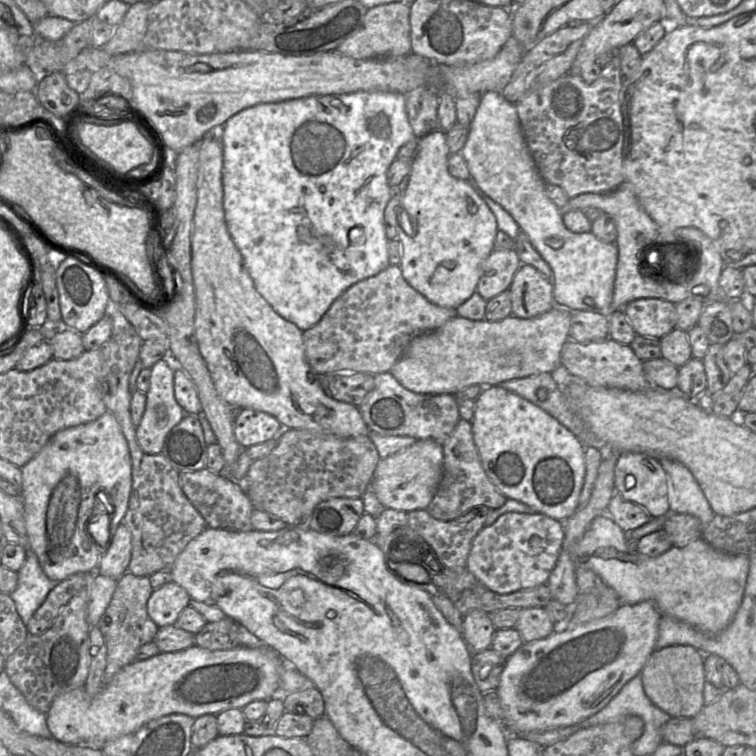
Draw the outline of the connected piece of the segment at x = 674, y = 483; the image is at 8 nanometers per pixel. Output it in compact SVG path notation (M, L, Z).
M671 459L658 460L667 478L670 513L695 516L702 524L705 519L714 518L715 514L689 469Z

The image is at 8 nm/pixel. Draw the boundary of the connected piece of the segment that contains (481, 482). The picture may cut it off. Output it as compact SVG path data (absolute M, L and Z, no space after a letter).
M460 418L452 434L442 445L444 458L441 481L431 503L426 508L432 517L441 521L450 521L477 506L486 506L493 510L505 504L507 498L496 489L482 467L480 456L473 440L471 422Z

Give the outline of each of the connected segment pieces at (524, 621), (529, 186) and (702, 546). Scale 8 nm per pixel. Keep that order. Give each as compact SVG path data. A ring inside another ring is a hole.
M524 608L520 609L514 628L526 643L551 635L554 632L554 622L543 608Z
M488 91L481 96L480 104L469 127L466 144L460 153L466 161L470 176L481 190L513 217L535 250L549 265L552 271L555 307L570 311L611 311L618 260L616 244L602 242L591 232L574 233L565 227L561 210L546 194L546 183L529 151L516 107L507 101L501 92Z
M608 514L597 516L572 550L575 567L594 571L611 587L621 604L636 604L650 600L655 603L661 616L669 616L685 622L707 634L718 634L733 621L745 590L750 560L745 554L730 554L716 550L702 537L691 541L682 548L671 547L657 557L647 557L630 550L627 533Z

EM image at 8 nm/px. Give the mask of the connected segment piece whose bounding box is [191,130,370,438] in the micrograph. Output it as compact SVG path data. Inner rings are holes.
M219 130L200 140L197 204L193 219L192 275L196 294L195 335L219 396L230 406L266 412L279 420L283 429L329 433L341 438L369 436L357 406L328 396L306 358L303 331L280 316L256 290L243 257L226 224L222 185L223 148Z

